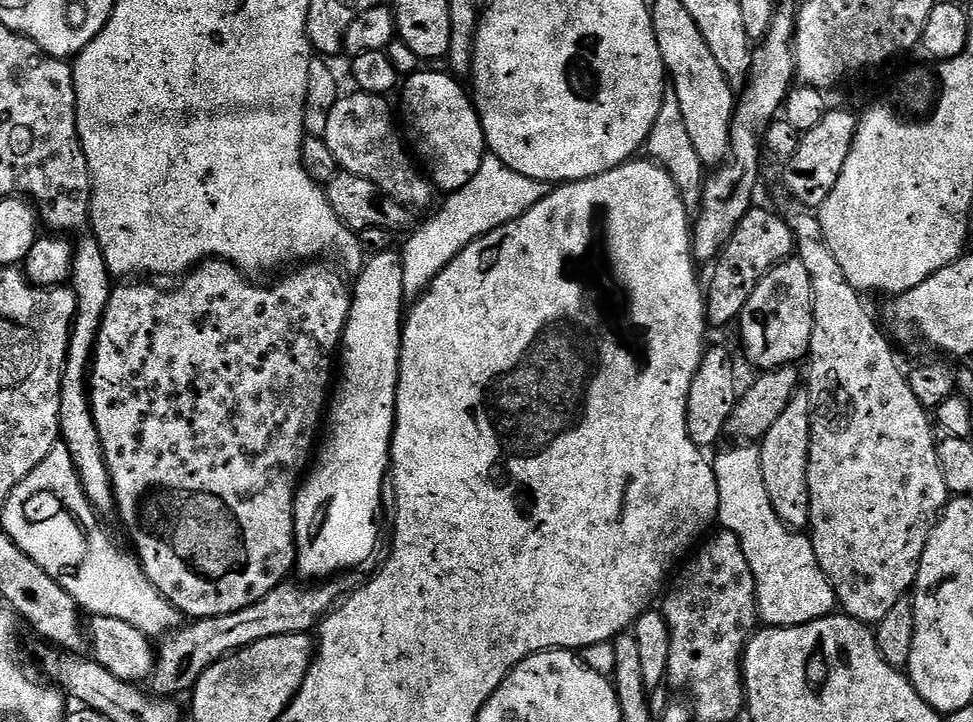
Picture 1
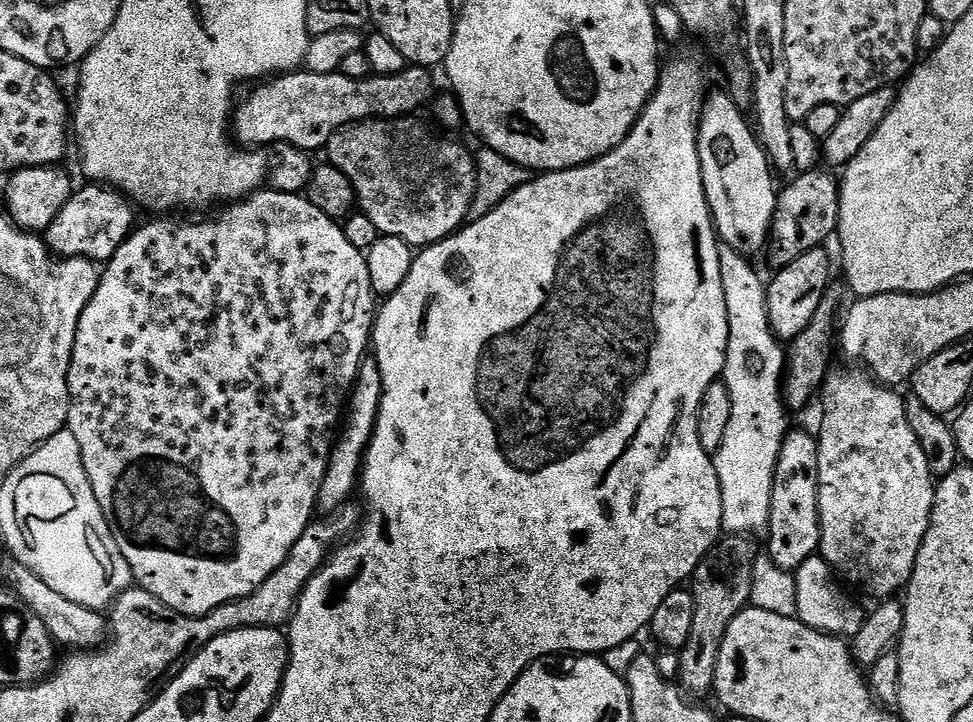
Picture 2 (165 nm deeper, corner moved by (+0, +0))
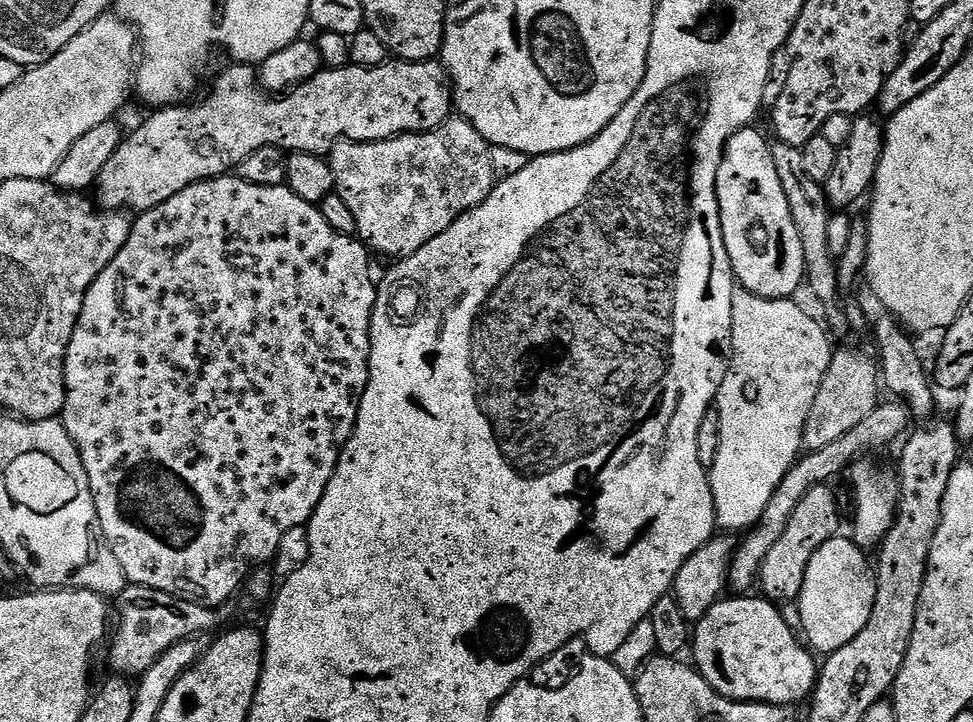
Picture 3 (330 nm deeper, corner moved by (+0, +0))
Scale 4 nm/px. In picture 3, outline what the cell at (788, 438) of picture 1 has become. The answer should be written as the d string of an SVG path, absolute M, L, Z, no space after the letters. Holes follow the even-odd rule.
M819 484L806 493L806 498L802 498L802 502L794 506L794 514L790 514L790 522L782 533L782 538L778 538L778 543L770 549L770 554L766 554L760 564L759 591L777 605L799 601L810 558L814 558L822 542L830 542L830 538L834 538L841 531L840 504L830 489L828 484Z

